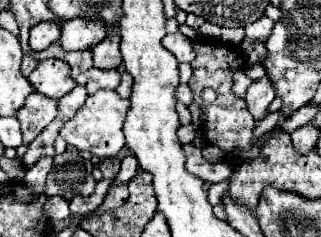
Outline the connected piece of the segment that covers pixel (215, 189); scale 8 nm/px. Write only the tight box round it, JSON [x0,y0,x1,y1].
[209,179,231,203]

